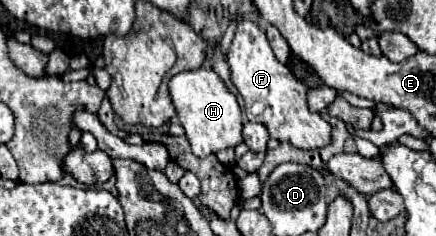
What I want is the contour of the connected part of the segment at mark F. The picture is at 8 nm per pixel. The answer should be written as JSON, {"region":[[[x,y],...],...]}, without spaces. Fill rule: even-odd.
{"region":[[[243,19],[237,25],[231,49],[227,53],[227,63],[231,67],[231,79],[245,101],[247,119],[263,123],[273,139],[289,141],[295,149],[321,149],[331,143],[331,125],[321,119],[319,113],[311,113],[307,107],[307,87],[293,77],[293,73],[277,61],[265,33],[257,23]],[[253,105],[261,105],[261,113],[253,113]]]}

